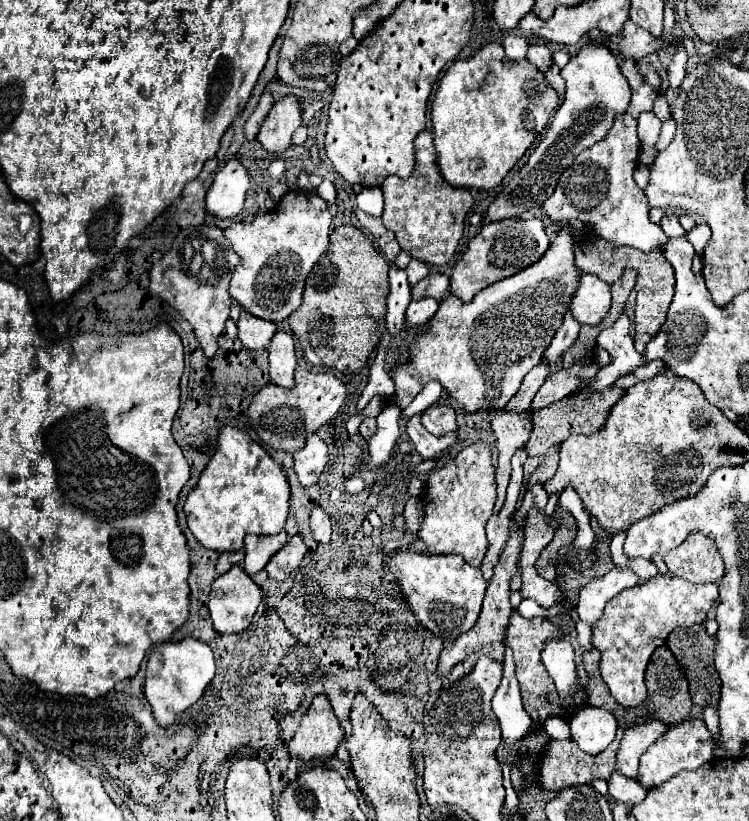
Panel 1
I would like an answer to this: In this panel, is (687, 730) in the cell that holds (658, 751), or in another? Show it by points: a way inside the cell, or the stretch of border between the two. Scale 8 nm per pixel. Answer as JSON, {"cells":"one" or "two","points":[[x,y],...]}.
{"cells":"one","points":[[671,740]]}

